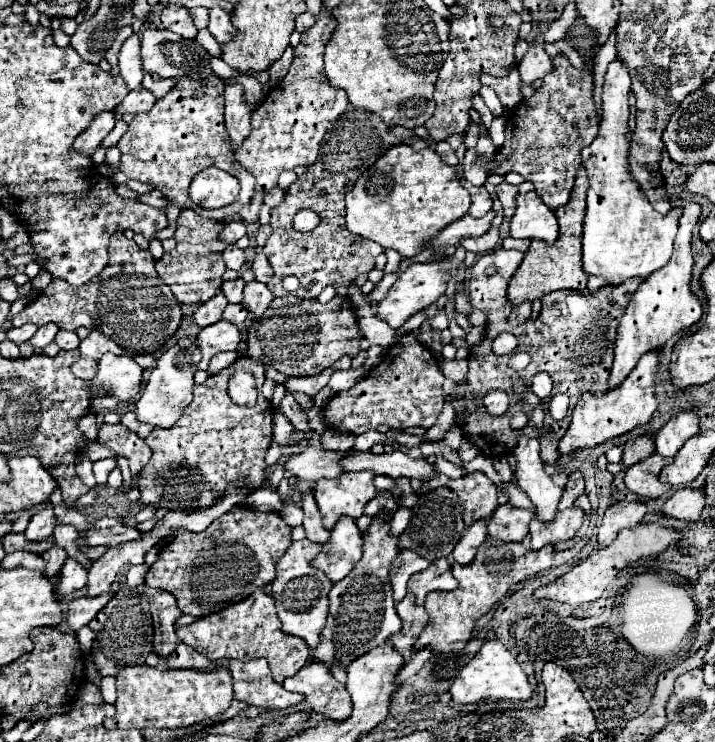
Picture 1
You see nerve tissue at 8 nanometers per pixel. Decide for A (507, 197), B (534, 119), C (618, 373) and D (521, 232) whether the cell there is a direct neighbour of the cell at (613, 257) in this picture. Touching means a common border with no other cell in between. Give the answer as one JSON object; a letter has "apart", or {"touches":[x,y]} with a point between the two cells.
{"A":"apart","B":{"touches":[589,143]},"C":{"touches":[672,244]},"D":"apart"}

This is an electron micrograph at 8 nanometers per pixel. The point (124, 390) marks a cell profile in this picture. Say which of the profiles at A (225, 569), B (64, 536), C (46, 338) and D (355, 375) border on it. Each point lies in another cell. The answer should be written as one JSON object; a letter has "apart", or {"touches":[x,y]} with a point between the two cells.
{"A":"apart","B":"apart","C":"apart","D":"apart"}

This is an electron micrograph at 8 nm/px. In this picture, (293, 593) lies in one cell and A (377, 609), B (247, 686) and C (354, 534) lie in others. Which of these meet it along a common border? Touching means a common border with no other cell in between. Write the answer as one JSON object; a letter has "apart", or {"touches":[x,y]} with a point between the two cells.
{"A":{"touches":[326,618]},"B":"apart","C":{"touches":[320,568]}}

